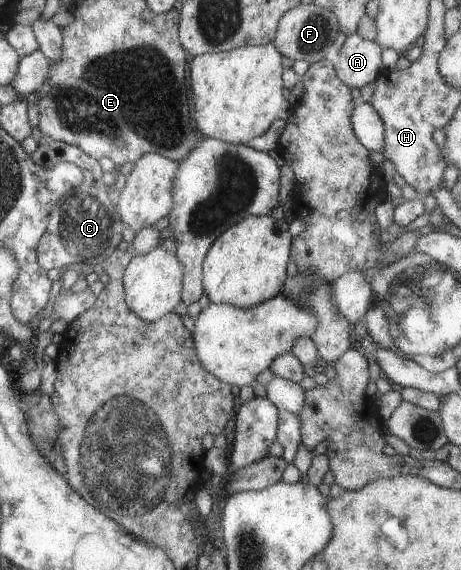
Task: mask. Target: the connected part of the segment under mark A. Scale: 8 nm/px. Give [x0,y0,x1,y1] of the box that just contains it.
[332,32,385,89]

